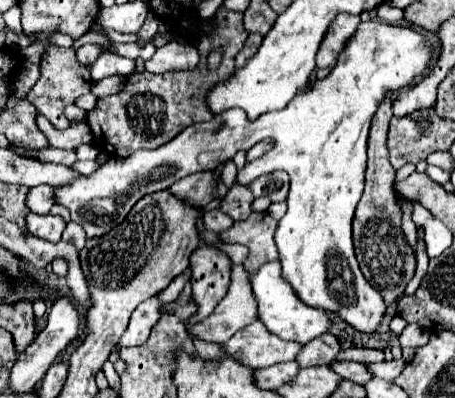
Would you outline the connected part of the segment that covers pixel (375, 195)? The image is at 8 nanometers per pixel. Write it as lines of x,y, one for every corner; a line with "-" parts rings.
384,100
382,108
378,108
374,116
374,124
370,128
370,140
368,140
368,170
366,170
366,188
364,194
356,206
354,214
354,250
356,258
360,262
360,270
364,278
384,296
386,306
402,298
406,284
414,276
416,258
412,252
412,246
408,244
404,230
402,230
402,212
400,204
396,200
394,190
394,166
388,160
388,124
392,118
392,100

